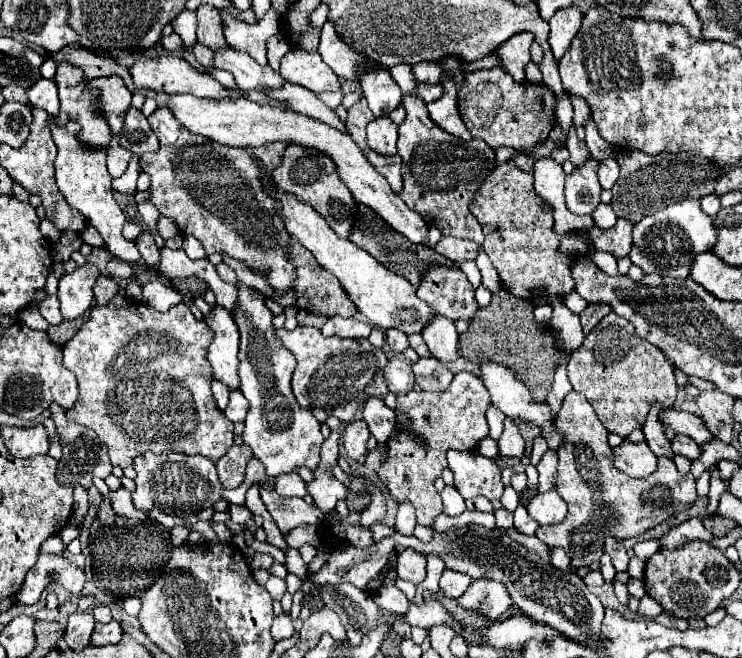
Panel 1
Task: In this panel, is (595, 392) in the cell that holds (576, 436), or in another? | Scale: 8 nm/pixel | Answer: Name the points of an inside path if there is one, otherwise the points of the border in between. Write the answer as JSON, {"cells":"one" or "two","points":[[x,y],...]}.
{"cells":"two","points":[[574,390],[583,394],[584,398],[587,398],[597,417],[599,417],[610,433]]}

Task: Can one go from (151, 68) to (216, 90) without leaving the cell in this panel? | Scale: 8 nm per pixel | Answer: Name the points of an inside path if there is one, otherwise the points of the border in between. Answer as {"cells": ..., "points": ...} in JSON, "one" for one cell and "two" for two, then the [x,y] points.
{"cells":"one","points":[[184,74]]}

